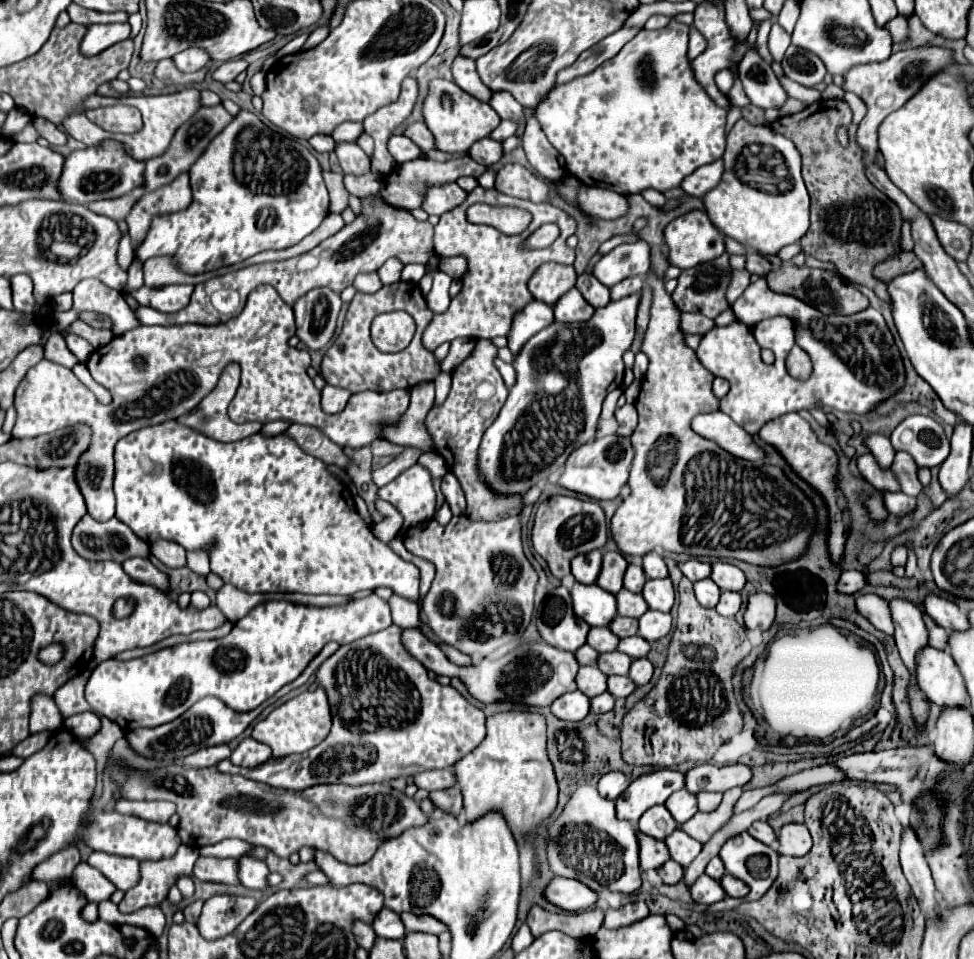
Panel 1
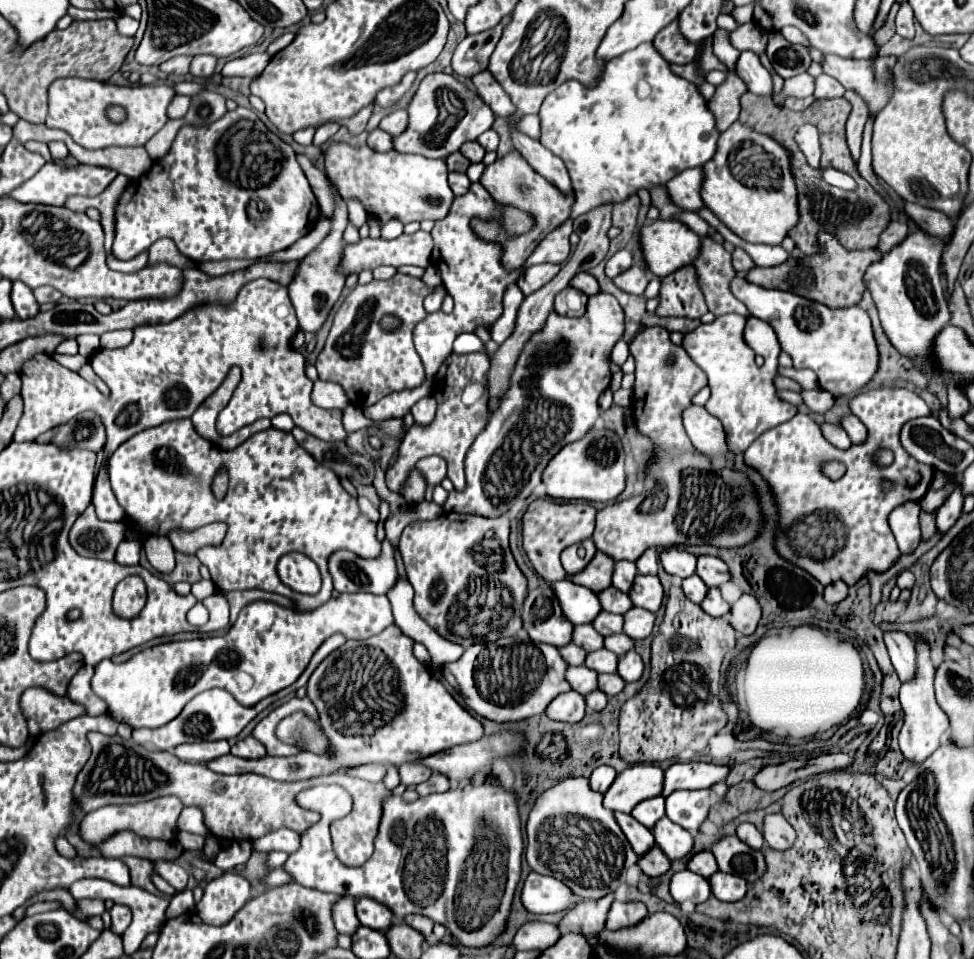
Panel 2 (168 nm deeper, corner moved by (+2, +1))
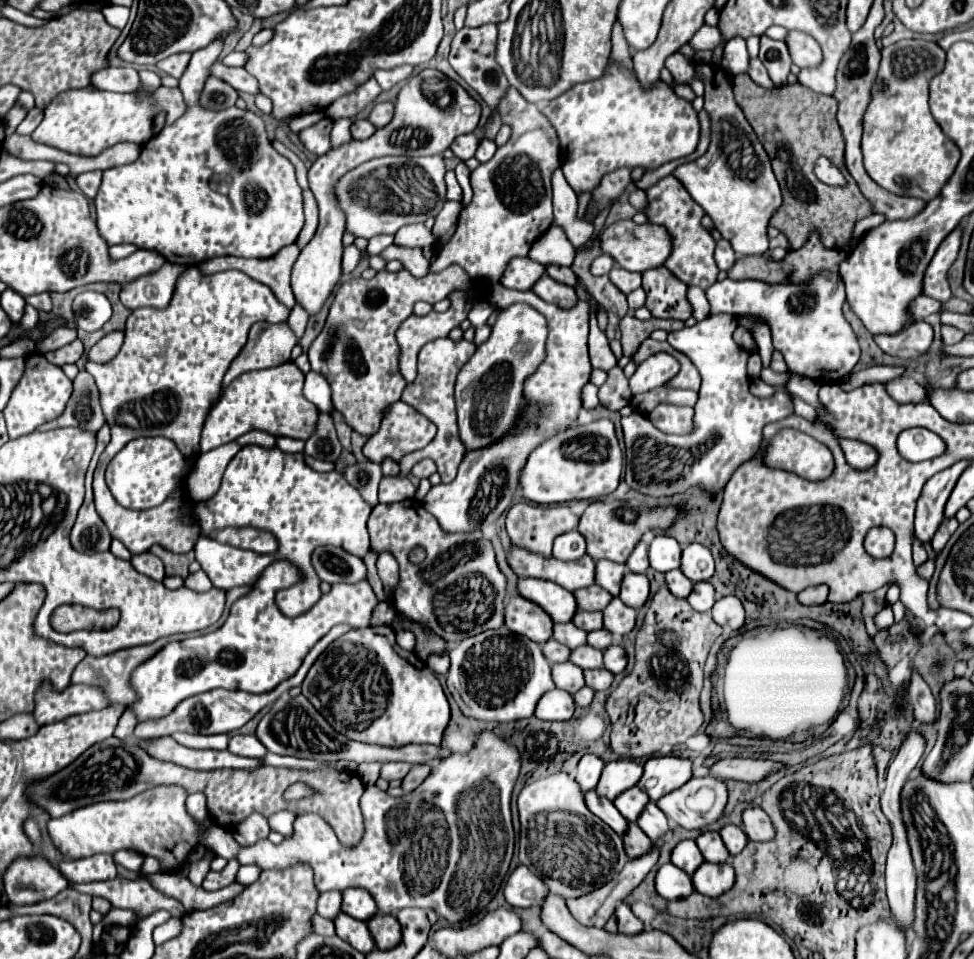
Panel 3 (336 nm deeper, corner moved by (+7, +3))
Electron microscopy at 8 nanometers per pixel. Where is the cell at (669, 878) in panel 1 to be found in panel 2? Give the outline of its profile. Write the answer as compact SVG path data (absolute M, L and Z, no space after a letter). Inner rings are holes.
M653 845L643 857L639 857L637 865L643 869L645 875L659 877L669 869L669 857L665 857L665 853L657 845Z

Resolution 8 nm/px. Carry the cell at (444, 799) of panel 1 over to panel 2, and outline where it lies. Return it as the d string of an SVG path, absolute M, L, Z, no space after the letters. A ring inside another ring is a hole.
M433 773L425 783L419 783L419 785L415 787L415 791L417 791L421 797L431 795L431 793L443 793L443 791L447 791L447 789L449 789L449 779L443 777L443 775L439 775L439 773Z

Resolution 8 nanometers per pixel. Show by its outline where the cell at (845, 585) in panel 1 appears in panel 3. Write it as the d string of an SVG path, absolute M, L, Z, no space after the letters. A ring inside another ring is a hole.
M816 585L816 587L808 587L802 593L798 593L798 599L804 605L822 605L828 599L828 587L826 585Z

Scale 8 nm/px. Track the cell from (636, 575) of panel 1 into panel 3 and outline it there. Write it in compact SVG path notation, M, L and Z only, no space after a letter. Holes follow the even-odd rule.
M598 561L596 563L596 583L600 587L604 587L608 593L612 593L614 597L620 591L622 579L624 579L626 567L622 563L614 563L614 561Z

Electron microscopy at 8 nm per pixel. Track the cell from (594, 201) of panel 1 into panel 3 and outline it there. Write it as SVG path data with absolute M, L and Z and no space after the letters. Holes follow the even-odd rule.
M514 87L502 95L498 113L502 123L510 123L512 137L506 145L496 149L490 161L472 171L470 183L474 197L470 205L462 209L458 229L450 243L446 243L446 247L442 247L438 257L430 263L430 273L444 271L456 263L472 279L486 277L488 281L498 283L508 263L514 257L528 257L532 245L552 225L550 171L560 167L554 127L550 127L538 107L522 99Z

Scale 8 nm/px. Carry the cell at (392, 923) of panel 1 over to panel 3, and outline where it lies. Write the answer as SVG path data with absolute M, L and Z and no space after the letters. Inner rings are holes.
M346 889L342 895L344 895L342 911L348 913L350 917L360 919L360 921L370 921L372 915L378 913L376 903L374 903L374 899L372 899L372 895L368 891Z

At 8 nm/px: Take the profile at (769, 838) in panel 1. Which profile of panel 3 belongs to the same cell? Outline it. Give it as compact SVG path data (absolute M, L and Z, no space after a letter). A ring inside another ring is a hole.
M726 825L720 835L722 841L726 841L726 849L730 851L730 855L738 855L748 845L748 835L736 825Z

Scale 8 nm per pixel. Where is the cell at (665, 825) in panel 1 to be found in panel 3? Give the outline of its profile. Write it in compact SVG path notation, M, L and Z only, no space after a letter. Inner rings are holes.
M632 787L630 791L624 791L622 795L618 795L618 799L614 799L616 809L630 821L636 823L638 815L642 815L646 803L650 803L650 797L640 789L640 787Z

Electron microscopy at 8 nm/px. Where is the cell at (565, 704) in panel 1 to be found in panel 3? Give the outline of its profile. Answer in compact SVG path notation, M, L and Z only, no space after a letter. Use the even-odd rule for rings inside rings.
M562 689L548 691L538 701L534 715L538 719L548 719L548 721L568 721L574 715L574 697Z

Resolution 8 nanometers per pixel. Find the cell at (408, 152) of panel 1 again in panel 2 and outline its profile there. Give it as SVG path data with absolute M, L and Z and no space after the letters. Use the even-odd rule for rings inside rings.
M373 129L367 137L367 145L375 151L391 151L393 143L391 143L391 135L381 131L381 129Z

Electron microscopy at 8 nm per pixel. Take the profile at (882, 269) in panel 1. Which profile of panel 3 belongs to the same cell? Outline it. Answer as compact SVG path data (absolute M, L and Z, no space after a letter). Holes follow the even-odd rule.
M812 231L806 239L806 243L796 249L796 251L788 251L786 257L782 261L772 261L768 257L738 257L738 261L734 263L734 267L728 271L728 277L734 281L742 281L742 279L756 279L756 281L764 281L764 283L810 283L810 279L818 273L818 271L832 271L840 277L840 263L848 257L848 253L844 251L836 251L836 249L826 249L820 241L818 231Z

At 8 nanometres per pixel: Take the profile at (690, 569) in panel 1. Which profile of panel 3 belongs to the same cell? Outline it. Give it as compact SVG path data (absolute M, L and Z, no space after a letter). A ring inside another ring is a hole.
M656 535L654 541L650 543L648 557L650 557L652 569L656 569L660 573L668 573L668 571L680 569L682 549L676 539L672 539L668 535Z

